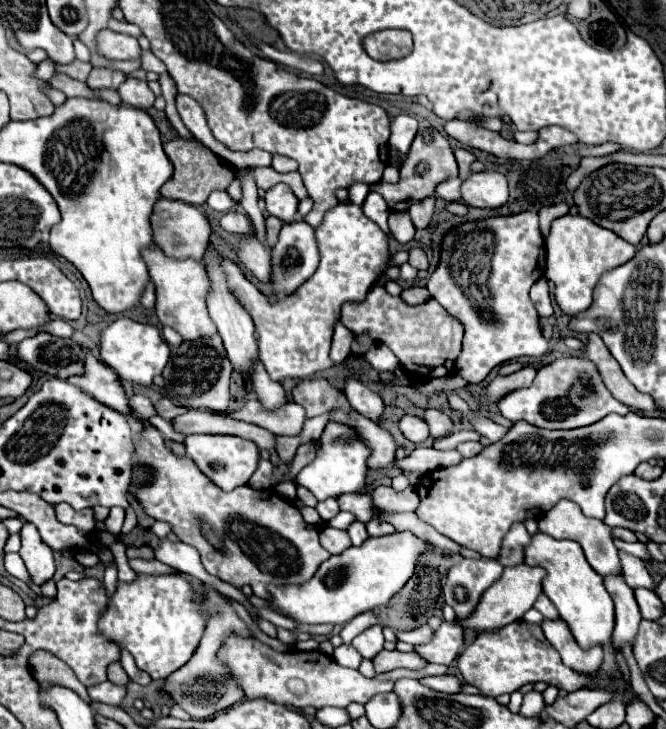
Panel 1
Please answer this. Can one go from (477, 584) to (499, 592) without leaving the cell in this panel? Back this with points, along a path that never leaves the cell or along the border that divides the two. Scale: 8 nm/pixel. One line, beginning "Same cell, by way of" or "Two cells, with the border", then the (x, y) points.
Two cells, with the border (457, 620), (464, 620), (470, 613), (473, 613), (483, 592), (488, 590), (489, 586), (492, 586), (493, 582), (496, 582), (501, 577), (504, 568)

